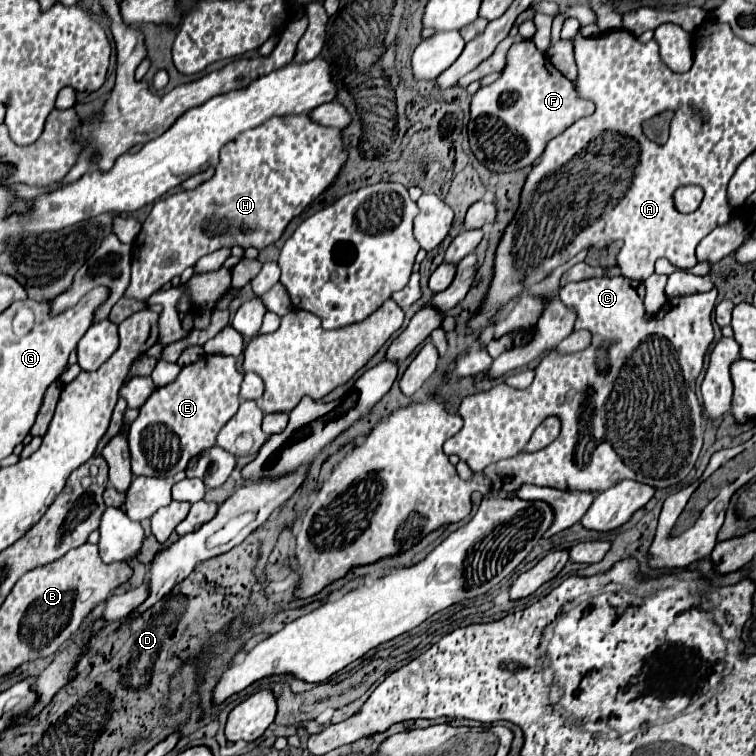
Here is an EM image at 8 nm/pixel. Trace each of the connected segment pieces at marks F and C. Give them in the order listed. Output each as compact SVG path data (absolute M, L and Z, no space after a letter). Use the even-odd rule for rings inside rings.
M525 40L511 46L501 78L489 86L481 86L473 96L469 122L471 150L491 172L521 170L543 154L551 138L593 112L595 104L581 98L575 86L569 86L569 80L553 64L549 70L549 60L543 60L543 54L531 40Z
M593 276L563 286L559 298L577 314L573 329L591 329L591 344L575 354L559 354L557 350L547 352L535 370L537 374L533 384L525 390L515 390L503 382L487 392L467 396L457 410L465 424L453 438L453 442L445 442L443 446L443 452L447 456L457 454L463 460L455 466L459 476L470 479L473 472L481 472L485 468L483 474L493 480L495 492L513 492L519 490L521 484L595 494L615 486L621 480L643 482L657 490L679 484L693 470L703 446L705 426L701 406L695 396L695 380L703 368L707 348L713 342L711 312L717 300L717 290L713 288L703 294L673 298L649 322L645 320L643 296L643 282L635 282L625 276ZM605 340L615 340L615 344L609 348L609 370L605 374L599 374L595 354ZM553 414L561 420L559 438L539 452L517 456L529 442L533 430L543 422L543 418Z

